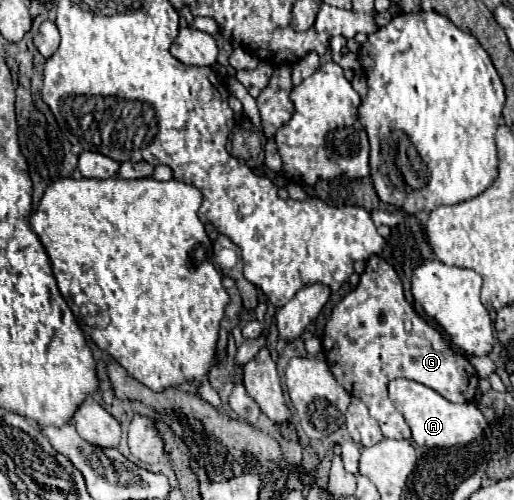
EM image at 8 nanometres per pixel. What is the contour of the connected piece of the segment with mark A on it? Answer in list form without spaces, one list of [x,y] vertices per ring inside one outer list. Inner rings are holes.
[[[394,379],[388,383],[388,397],[394,403],[394,407],[402,413],[408,427],[412,429],[412,441],[418,447],[456,447],[466,445],[482,435],[486,423],[486,417],[474,403],[450,403],[434,389],[410,381],[410,379]]]

